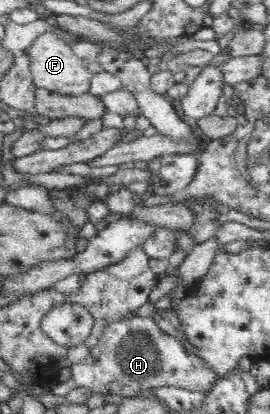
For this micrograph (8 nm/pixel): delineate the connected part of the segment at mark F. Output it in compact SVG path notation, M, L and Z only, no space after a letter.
M46 31L38 35L34 42L27 46L29 69L33 74L36 88L60 91L66 94L86 94L89 92L92 74L86 69L86 61L79 58L73 51L71 41L59 31Z

